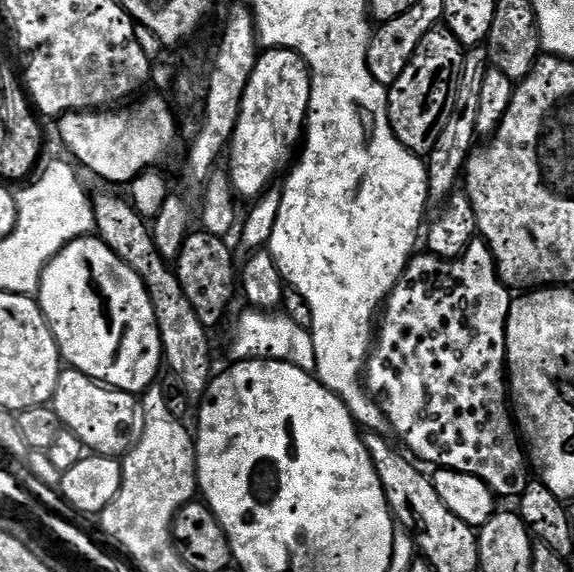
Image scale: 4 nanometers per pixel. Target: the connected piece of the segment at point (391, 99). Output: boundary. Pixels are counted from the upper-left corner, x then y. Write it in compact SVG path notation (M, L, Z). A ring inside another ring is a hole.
M445 28L430 30L417 44L417 52L409 60L405 72L397 76L387 92L387 111L393 132L411 154L427 155L437 144L437 136L445 128L457 100L459 77L463 71L464 47Z

